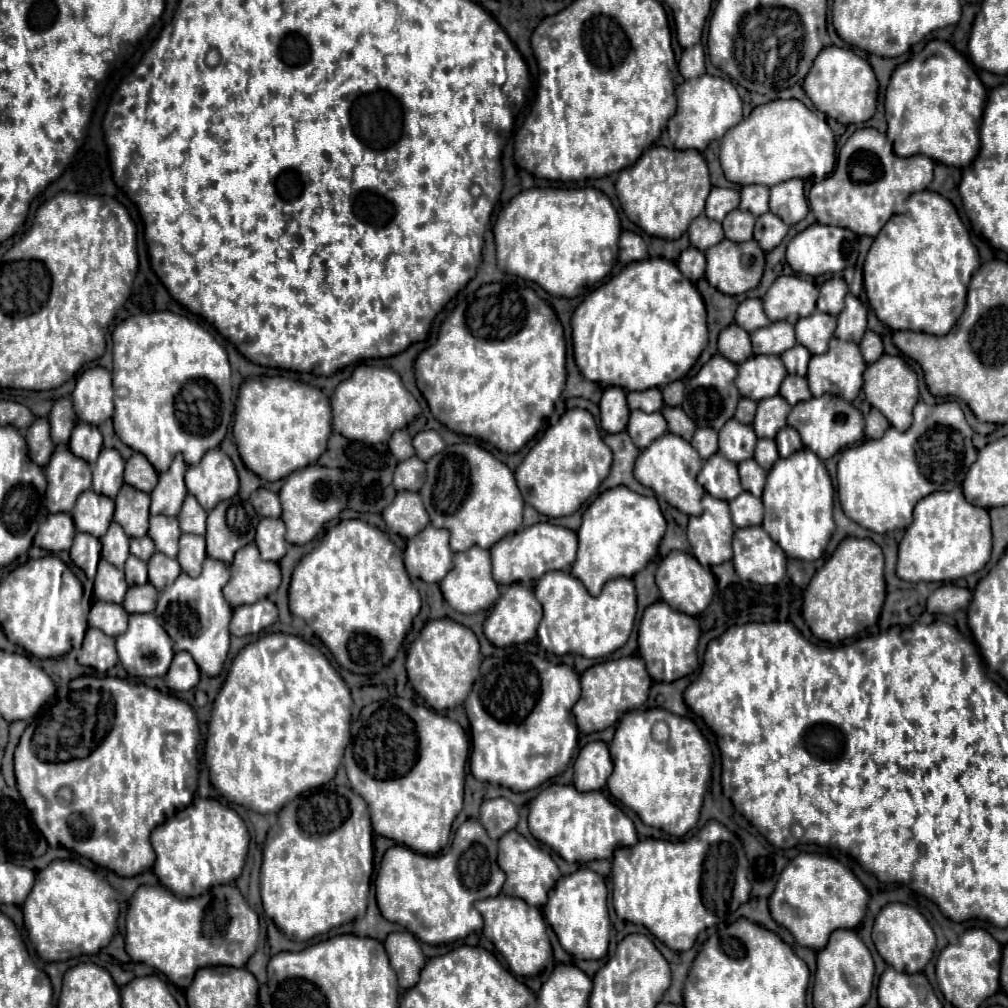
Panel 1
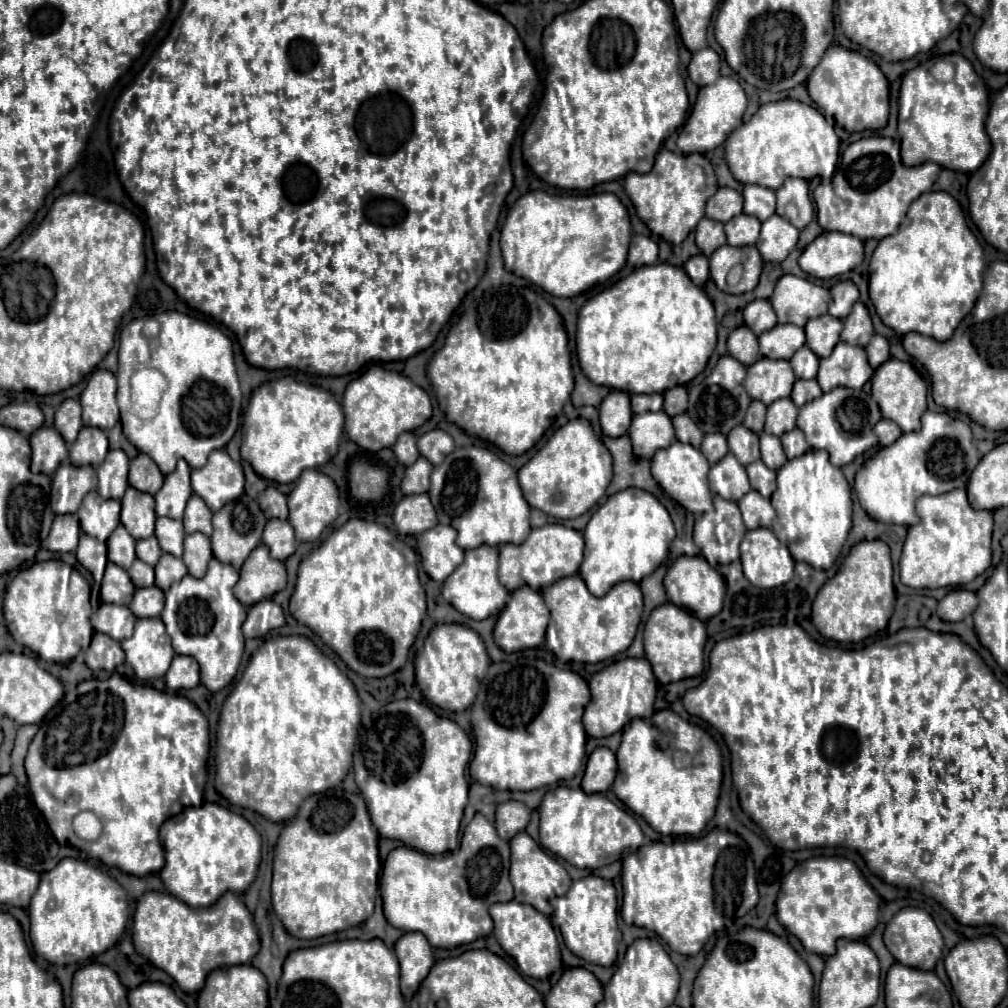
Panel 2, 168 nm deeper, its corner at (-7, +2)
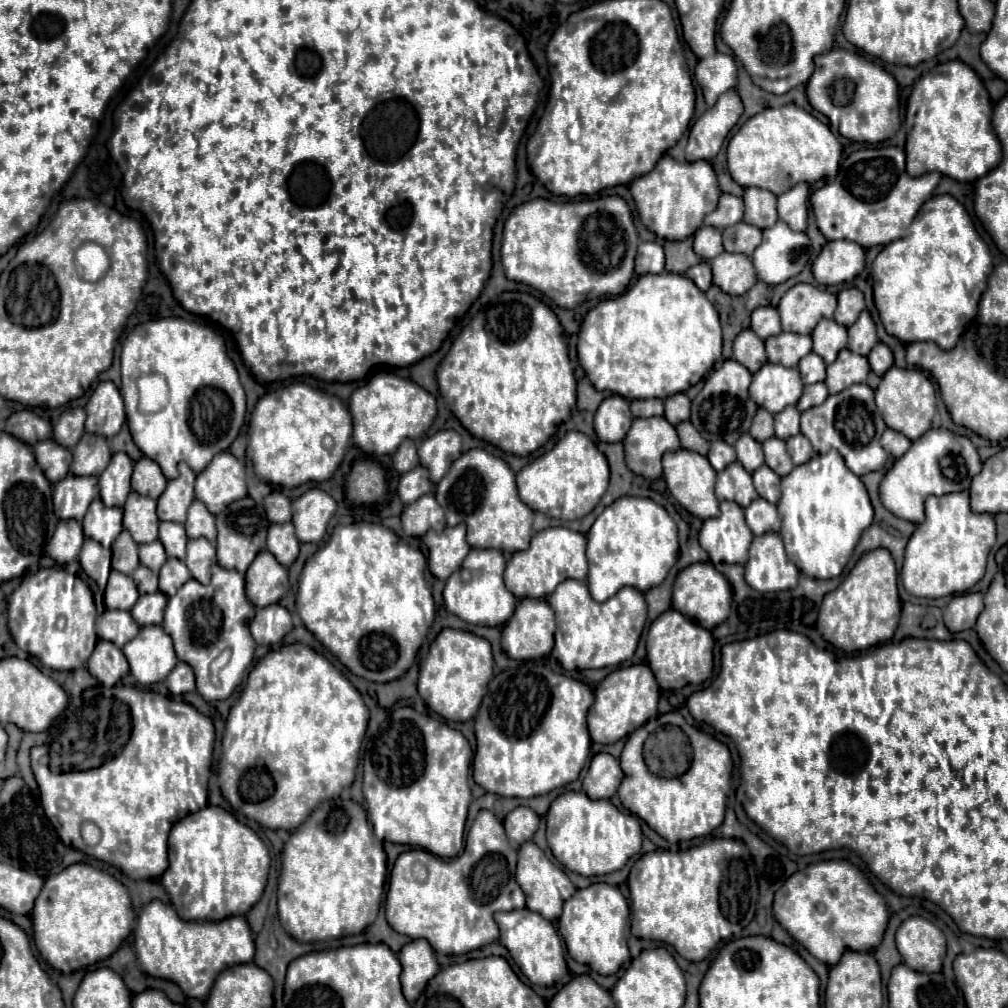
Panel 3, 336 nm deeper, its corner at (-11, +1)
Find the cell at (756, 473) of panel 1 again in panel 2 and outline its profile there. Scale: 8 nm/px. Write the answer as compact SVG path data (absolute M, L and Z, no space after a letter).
M755 461L751 465L747 465L747 473L749 473L749 481L751 487L755 491L759 491L763 497L771 497L775 491L775 471L765 467L763 461Z

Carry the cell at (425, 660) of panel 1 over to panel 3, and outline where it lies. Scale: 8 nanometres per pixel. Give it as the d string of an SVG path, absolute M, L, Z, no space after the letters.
M445 628L437 634L431 650L420 662L419 696L433 712L443 716L445 720L465 722L477 714L491 678L491 644L485 638L479 638L471 632Z

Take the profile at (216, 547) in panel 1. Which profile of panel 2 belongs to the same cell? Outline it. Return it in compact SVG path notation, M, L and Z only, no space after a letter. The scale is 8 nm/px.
M227 503L221 511L213 515L211 545L215 559L233 565L239 571L249 553L261 543L261 535L235 531L231 525L231 511L233 503Z

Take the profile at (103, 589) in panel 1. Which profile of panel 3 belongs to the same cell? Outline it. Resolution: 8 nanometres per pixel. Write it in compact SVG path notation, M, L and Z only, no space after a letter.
M111 570L109 582L105 589L106 608L117 608L117 610L131 610L137 602L139 592L131 576L121 574L117 570Z

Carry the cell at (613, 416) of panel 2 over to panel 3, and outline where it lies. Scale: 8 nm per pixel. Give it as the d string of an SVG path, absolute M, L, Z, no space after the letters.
M619 394L605 398L595 412L595 432L603 442L621 442L631 422L633 414L629 410L629 400Z

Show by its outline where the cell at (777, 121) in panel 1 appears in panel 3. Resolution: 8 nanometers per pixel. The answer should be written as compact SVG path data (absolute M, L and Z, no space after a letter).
M785 104L781 108L765 108L749 118L727 146L727 166L733 180L741 186L757 186L783 194L799 182L813 184L821 178L833 178L840 168L841 144L831 128L799 108Z

